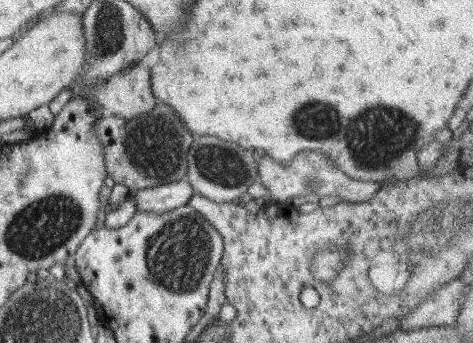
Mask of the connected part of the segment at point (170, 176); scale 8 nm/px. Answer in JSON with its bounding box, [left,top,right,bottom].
[95,100,194,192]

